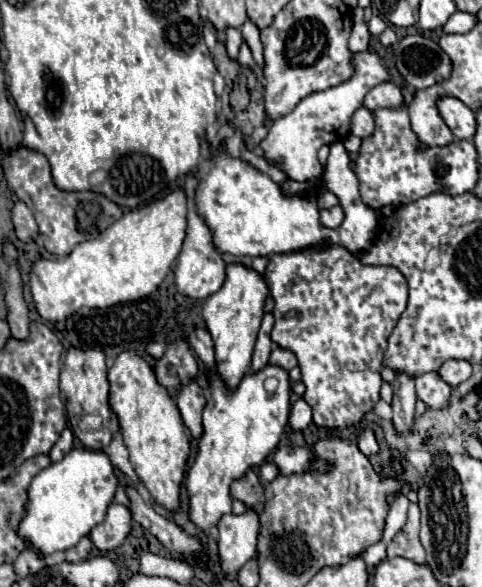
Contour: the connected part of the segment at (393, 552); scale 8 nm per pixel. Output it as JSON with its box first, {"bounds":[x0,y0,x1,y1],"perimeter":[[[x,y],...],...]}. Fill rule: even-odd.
{"bounds":[387,504,425,564],"perimeter":[[[411,504],[409,508],[409,520],[401,532],[387,544],[387,558],[403,556],[417,564],[425,564],[425,550],[419,542],[419,508],[417,504]]]}

